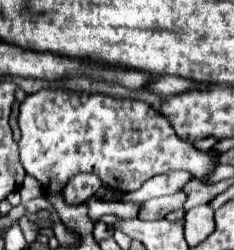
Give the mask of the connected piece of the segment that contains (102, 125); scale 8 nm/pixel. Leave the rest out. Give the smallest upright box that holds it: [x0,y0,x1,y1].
[18,88,218,194]

